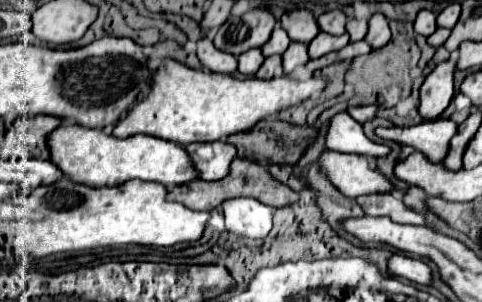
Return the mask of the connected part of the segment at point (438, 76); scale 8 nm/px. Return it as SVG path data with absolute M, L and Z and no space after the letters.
M455 62L439 64L423 82L419 90L419 114L423 120L435 120L449 106L453 98L453 70Z

